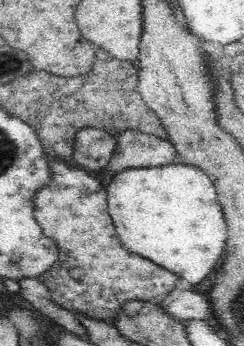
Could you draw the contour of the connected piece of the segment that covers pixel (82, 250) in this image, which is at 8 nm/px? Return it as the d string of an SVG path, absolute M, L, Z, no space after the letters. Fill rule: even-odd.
M50 163L52 179L35 196L35 218L43 232L59 246L59 254L95 254L97 276L55 276L44 272L38 277L51 291L51 297L59 306L73 312L89 315L91 319L115 317L123 303L132 300L158 300L173 292L179 275L153 264L151 260L127 252L113 226L108 213L108 192L101 180L63 163ZM51 200L51 202L47 202ZM59 218L59 220L57 220Z

